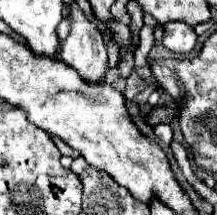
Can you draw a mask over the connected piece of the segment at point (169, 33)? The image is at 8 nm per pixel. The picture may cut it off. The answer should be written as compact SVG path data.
M169 22L165 24L163 44L177 54L191 54L197 44L197 36L185 22Z

